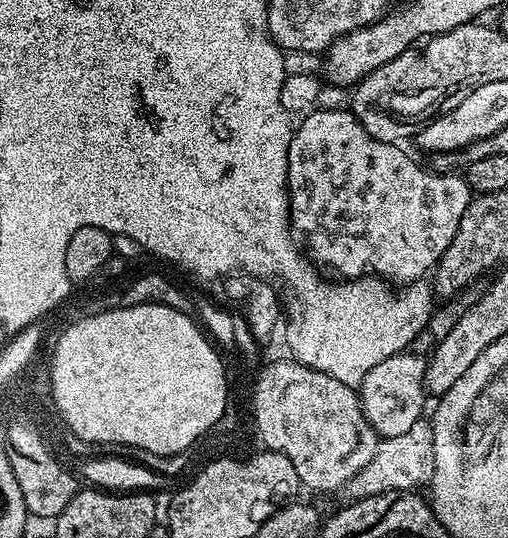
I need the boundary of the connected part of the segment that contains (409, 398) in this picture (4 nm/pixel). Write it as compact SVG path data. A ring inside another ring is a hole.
M401 352L394 356L387 356L383 362L370 365L363 371L361 384L358 384L359 398L362 403L364 417L378 437L386 439L397 435L406 434L414 422L423 417L425 391L425 365L419 357L412 352Z

